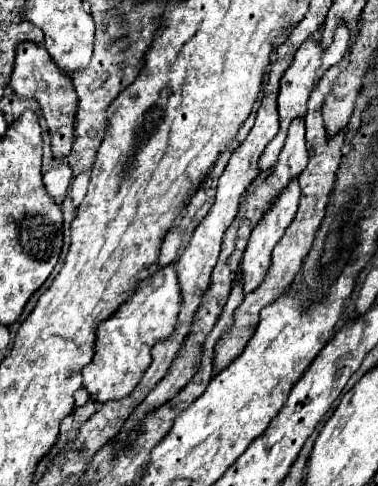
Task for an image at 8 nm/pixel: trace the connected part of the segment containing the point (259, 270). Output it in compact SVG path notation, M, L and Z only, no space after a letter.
M291 181L287 185L287 189L275 199L275 203L271 203L271 209L267 211L267 215L263 215L263 219L259 221L259 225L253 229L243 263L241 263L241 277L243 277L243 291L251 293L255 287L259 287L259 283L263 283L265 275L267 275L267 267L271 265L271 251L275 247L275 243L279 243L279 239L283 237L283 231L289 227L289 223L295 219L297 215L297 205L299 205L299 183Z

